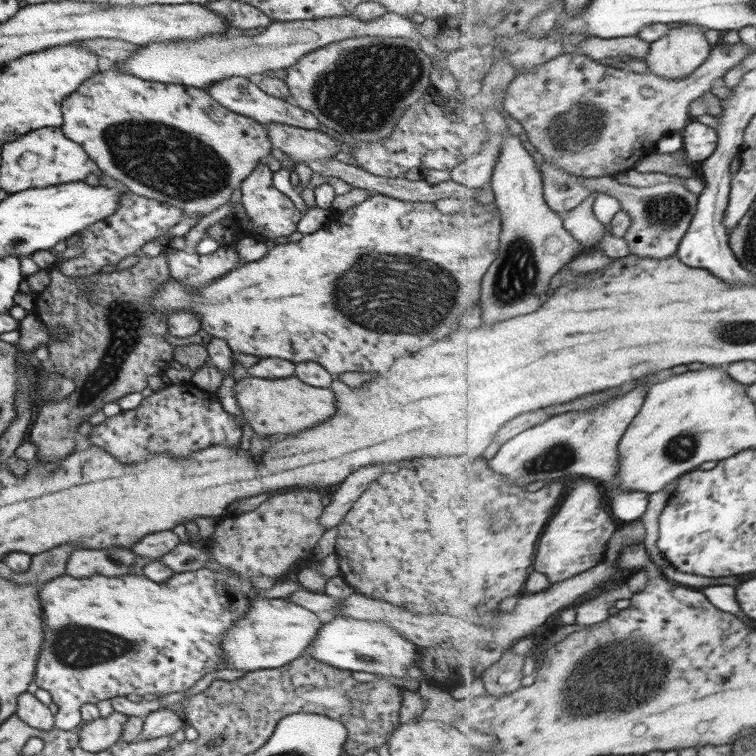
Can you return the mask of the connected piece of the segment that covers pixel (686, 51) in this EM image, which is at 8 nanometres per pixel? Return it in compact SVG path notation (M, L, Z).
M692 23L673 28L667 35L652 43L652 50L646 58L652 71L664 78L680 80L696 73L711 57L714 44L707 37L707 29Z

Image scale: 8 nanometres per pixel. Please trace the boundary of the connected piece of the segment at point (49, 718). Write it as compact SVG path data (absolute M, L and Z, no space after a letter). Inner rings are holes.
M26 691L19 694L16 714L29 727L43 731L54 727L55 716L49 710L48 705L42 704L34 693Z

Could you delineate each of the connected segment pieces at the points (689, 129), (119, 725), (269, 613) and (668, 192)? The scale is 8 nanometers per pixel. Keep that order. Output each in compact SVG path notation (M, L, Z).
M700 122L690 123L682 133L684 137L684 150L688 154L689 162L706 162L719 148L719 135L717 130Z
M114 712L88 722L79 733L79 745L88 752L100 752L117 743L124 730L128 715Z
M276 598L276 599L259 599L252 603L252 607L242 617L235 620L235 624L222 635L221 647L225 654L223 654L223 661L225 668L234 670L255 671L262 669L280 668L287 665L289 662L295 661L297 658L303 656L306 648L312 645L312 641L316 639L318 631L322 629L323 623L315 612L306 610L290 600Z
M611 176L600 180L586 180L586 184L590 184L590 188L596 186L594 190L611 194L622 201L623 209L634 217L632 229L625 239L631 244L633 255L644 258L664 260L678 254L680 243L692 228L694 217L699 211L700 196L678 181L640 188L618 183L615 176Z

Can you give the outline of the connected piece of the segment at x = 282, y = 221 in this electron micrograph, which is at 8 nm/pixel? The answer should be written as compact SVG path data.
M270 162L258 165L257 169L246 177L240 186L242 208L250 220L250 230L252 231L249 236L257 240L265 240L269 244L273 242L271 238L288 237L297 232L297 225L302 217L302 213L296 209L292 200L272 184L272 174L274 174L275 168Z

